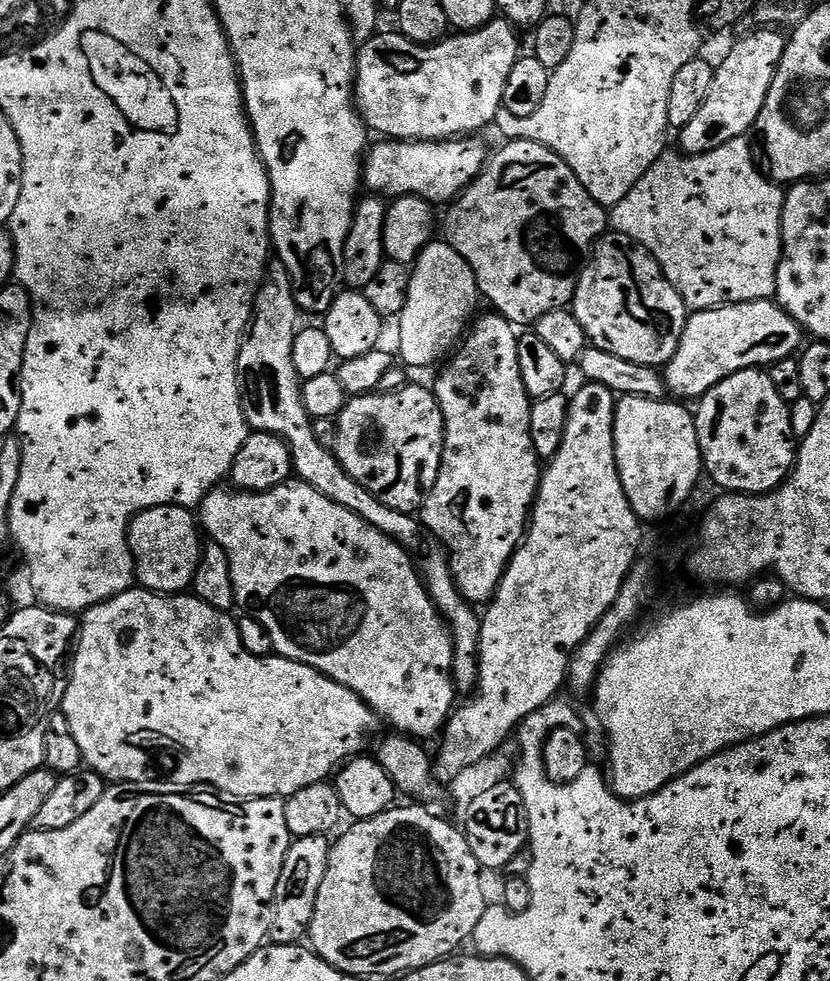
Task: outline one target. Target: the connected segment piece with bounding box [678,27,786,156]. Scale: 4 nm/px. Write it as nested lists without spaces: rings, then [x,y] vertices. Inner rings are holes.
[[[771,27],[752,30],[748,36],[737,39],[736,45],[725,54],[724,61],[715,65],[714,82],[710,85],[710,94],[706,98],[706,102],[702,102],[698,115],[690,122],[686,122],[684,128],[679,129],[680,145],[678,148],[683,155],[697,156],[706,154],[710,150],[718,150],[718,146],[726,146],[726,142],[734,142],[747,137],[755,129],[756,119],[758,114],[762,114],[766,94],[774,82],[776,68],[780,65],[780,59],[784,53],[786,40],[779,34],[781,34],[779,31],[773,30]]]

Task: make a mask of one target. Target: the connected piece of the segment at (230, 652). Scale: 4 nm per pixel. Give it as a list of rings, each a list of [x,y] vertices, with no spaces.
[[[133,586],[127,592],[110,598],[105,604],[96,604],[83,613],[78,620],[78,639],[74,644],[74,655],[70,660],[68,688],[64,691],[62,711],[66,722],[70,722],[70,734],[74,734],[78,742],[78,750],[82,750],[84,764],[91,771],[98,773],[108,782],[125,780],[128,784],[140,784],[148,776],[148,768],[156,764],[152,756],[148,756],[148,748],[160,748],[164,756],[172,752],[176,759],[176,780],[184,790],[192,790],[195,784],[209,784],[217,793],[229,792],[232,798],[259,798],[274,796],[287,798],[306,786],[325,783],[345,762],[361,755],[368,744],[368,735],[378,725],[378,717],[365,700],[358,698],[354,690],[334,682],[324,676],[316,668],[306,666],[297,660],[287,660],[284,656],[255,656],[242,646],[242,638],[238,634],[238,623],[226,612],[214,610],[214,606],[206,606],[197,596],[191,594],[161,594],[149,592],[147,588]]]

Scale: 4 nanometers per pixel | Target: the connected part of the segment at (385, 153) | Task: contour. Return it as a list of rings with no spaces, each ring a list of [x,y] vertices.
[[[453,138],[451,140],[393,140],[385,139],[384,144],[373,143],[367,153],[362,184],[369,193],[379,194],[384,198],[400,196],[420,196],[424,200],[438,202],[438,200],[455,201],[456,197],[480,175],[490,155],[489,149],[484,149],[476,138]]]

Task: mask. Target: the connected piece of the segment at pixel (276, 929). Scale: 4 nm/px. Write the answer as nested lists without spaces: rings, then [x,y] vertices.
[[[327,835],[302,836],[293,839],[288,848],[286,862],[282,866],[282,878],[278,878],[276,897],[272,899],[272,923],[268,925],[268,940],[273,944],[298,944],[307,937],[308,927],[314,918],[314,906],[318,902],[318,890],[322,878],[326,878],[326,866],[330,851]]]

